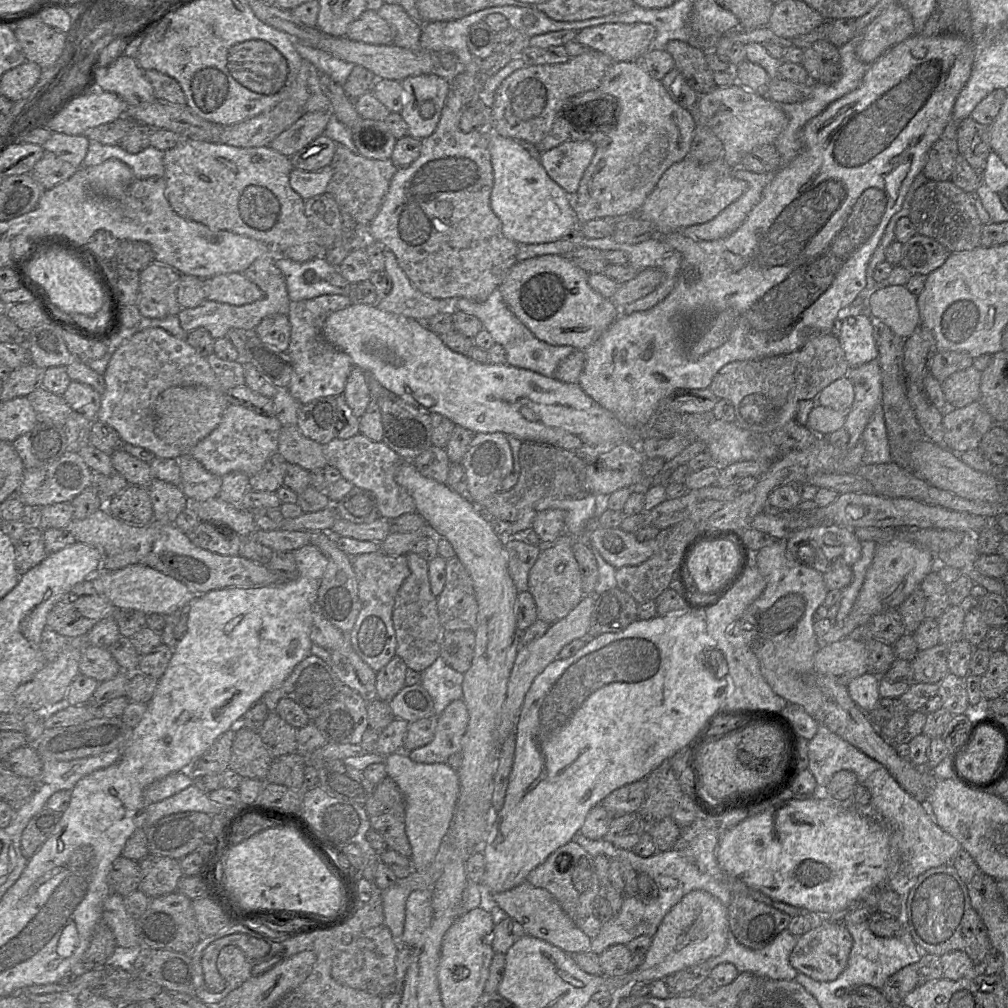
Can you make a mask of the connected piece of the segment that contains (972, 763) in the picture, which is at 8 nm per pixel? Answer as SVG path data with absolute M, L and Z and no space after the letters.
M981 726L965 753L957 760L959 771L976 784L989 783L1001 769L1007 755L1004 732L991 726Z

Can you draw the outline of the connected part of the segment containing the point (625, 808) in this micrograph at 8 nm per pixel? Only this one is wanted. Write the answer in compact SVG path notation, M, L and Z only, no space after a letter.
M641 779L614 790L600 804L613 818L637 812L645 799L646 789L646 779Z

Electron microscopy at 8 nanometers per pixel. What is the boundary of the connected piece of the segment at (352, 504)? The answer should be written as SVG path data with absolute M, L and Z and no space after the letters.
M356 486L332 505L338 518L353 523L371 523L380 518L379 504L375 494Z

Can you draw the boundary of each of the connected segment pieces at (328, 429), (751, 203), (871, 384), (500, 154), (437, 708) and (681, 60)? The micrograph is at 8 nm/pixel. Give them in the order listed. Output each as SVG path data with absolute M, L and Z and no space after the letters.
M326 396L302 404L296 425L305 437L325 445L337 438L337 420L340 418L336 396Z
M741 167L733 169L733 176L746 182L746 191L712 220L688 226L676 232L701 241L713 241L730 235L743 223L753 207L758 204L765 187L774 179L776 173L758 174Z
M878 360L850 367L846 377L851 380L855 392L843 427L849 434L847 448L851 449L860 440L874 410L882 402L882 379Z
M481 97L475 102L483 110L483 131L487 133L494 172L491 207L502 222L503 234L517 244L551 243L568 236L580 226L570 203L571 194L550 178L540 160L530 155L523 142L491 130L489 99Z
M440 656L421 672L420 685L433 700L435 716L454 700L462 699L463 679L464 675L449 667Z
M679 40L669 41L665 49L672 55L675 68L698 94L706 94L716 87L707 63L706 51Z

